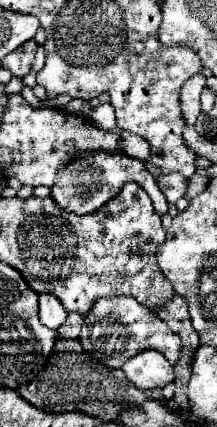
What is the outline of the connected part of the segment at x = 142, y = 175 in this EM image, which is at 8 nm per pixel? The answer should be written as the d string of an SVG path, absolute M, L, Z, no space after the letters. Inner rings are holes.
M100 152L76 154L76 158L72 162L68 162L68 166L64 166L64 170L60 170L60 174L56 174L56 182L52 184L50 196L62 210L84 216L84 214L96 212L100 206L104 206L104 202L108 202L116 194L120 194L120 190L124 188L126 182L140 184L152 198L152 204L160 216L164 216L168 212L168 202L166 202L164 194L160 192L158 184L154 182L152 174L146 170L144 162L130 158L124 152L120 152L120 154L100 154Z

